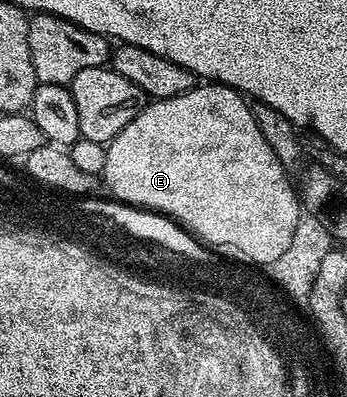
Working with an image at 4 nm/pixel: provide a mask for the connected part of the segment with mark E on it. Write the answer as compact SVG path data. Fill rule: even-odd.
M196 84L188 92L171 98L159 98L151 101L138 113L136 120L128 124L126 133L118 134L106 146L106 159L104 160L104 172L101 177L106 181L110 189L109 197L127 206L135 206L155 214L166 215L174 222L181 224L202 242L218 242L218 247L226 250L226 254L234 254L234 258L254 258L254 262L270 262L270 258L278 258L282 250L286 250L290 242L290 230L296 231L297 222L300 217L300 194L297 189L290 187L290 178L287 167L282 165L279 158L274 157L272 148L268 148L268 140L260 133L256 125L254 111L251 103L241 98L238 91L231 86L220 86L217 84Z

